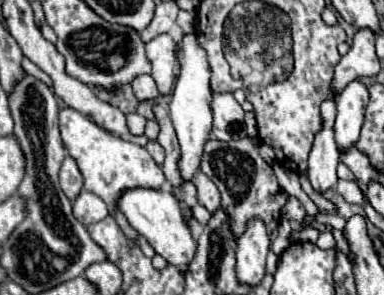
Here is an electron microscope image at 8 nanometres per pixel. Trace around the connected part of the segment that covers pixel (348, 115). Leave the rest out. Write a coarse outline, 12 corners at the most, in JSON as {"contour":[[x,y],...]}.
{"contour":[[354,80],[338,96],[336,144],[348,152],[360,136],[368,88]]}

